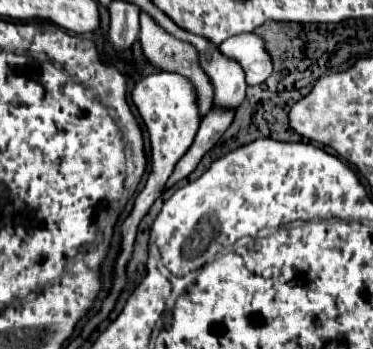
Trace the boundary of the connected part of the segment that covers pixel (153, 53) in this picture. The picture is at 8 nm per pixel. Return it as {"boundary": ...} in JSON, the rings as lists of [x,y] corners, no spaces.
{"boundary":[[[140,16],[140,44],[142,44],[142,52],[146,56],[146,60],[162,70],[162,72],[176,72],[186,76],[194,90],[196,90],[196,104],[198,104],[198,114],[200,118],[206,116],[210,112],[210,84],[206,84],[206,76],[202,76],[202,68],[198,68],[198,56],[194,56],[194,48],[190,48],[190,44],[182,42],[182,40],[174,40],[174,36],[166,36],[166,32],[162,32],[158,28],[158,24],[154,24],[154,20],[150,20],[150,16]]]}

